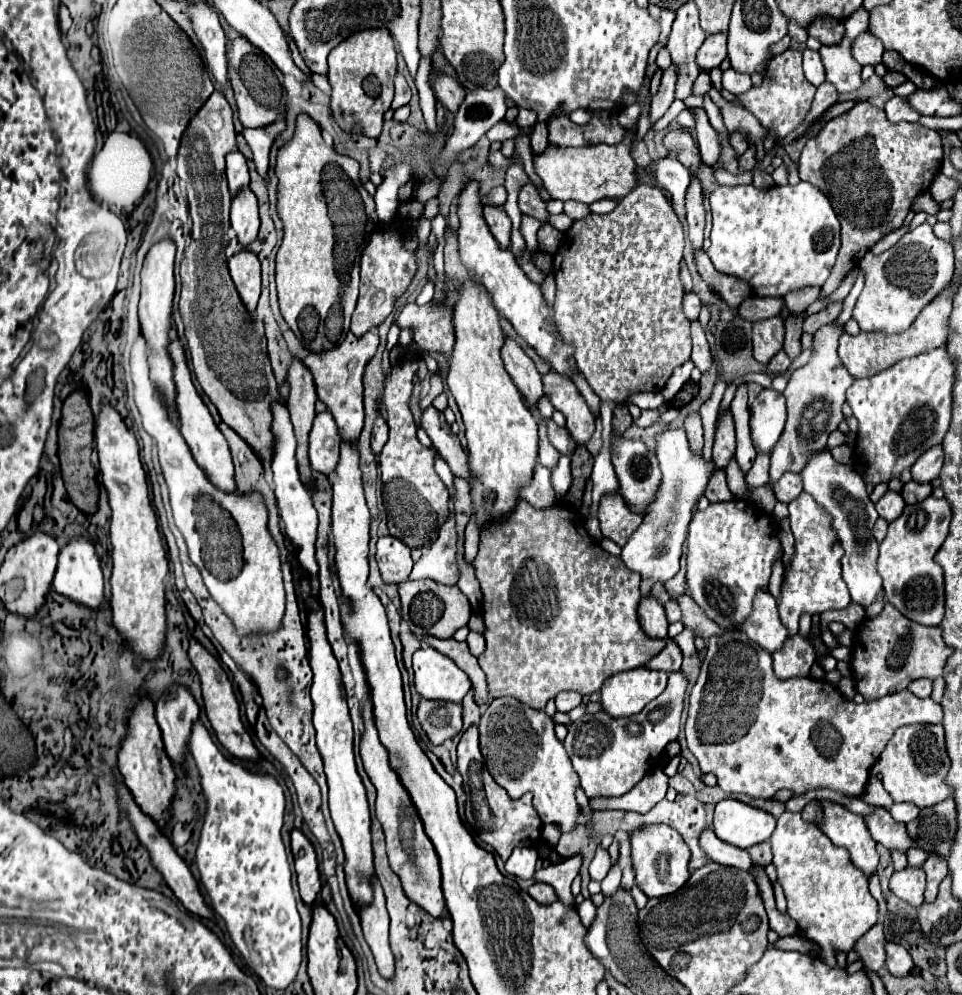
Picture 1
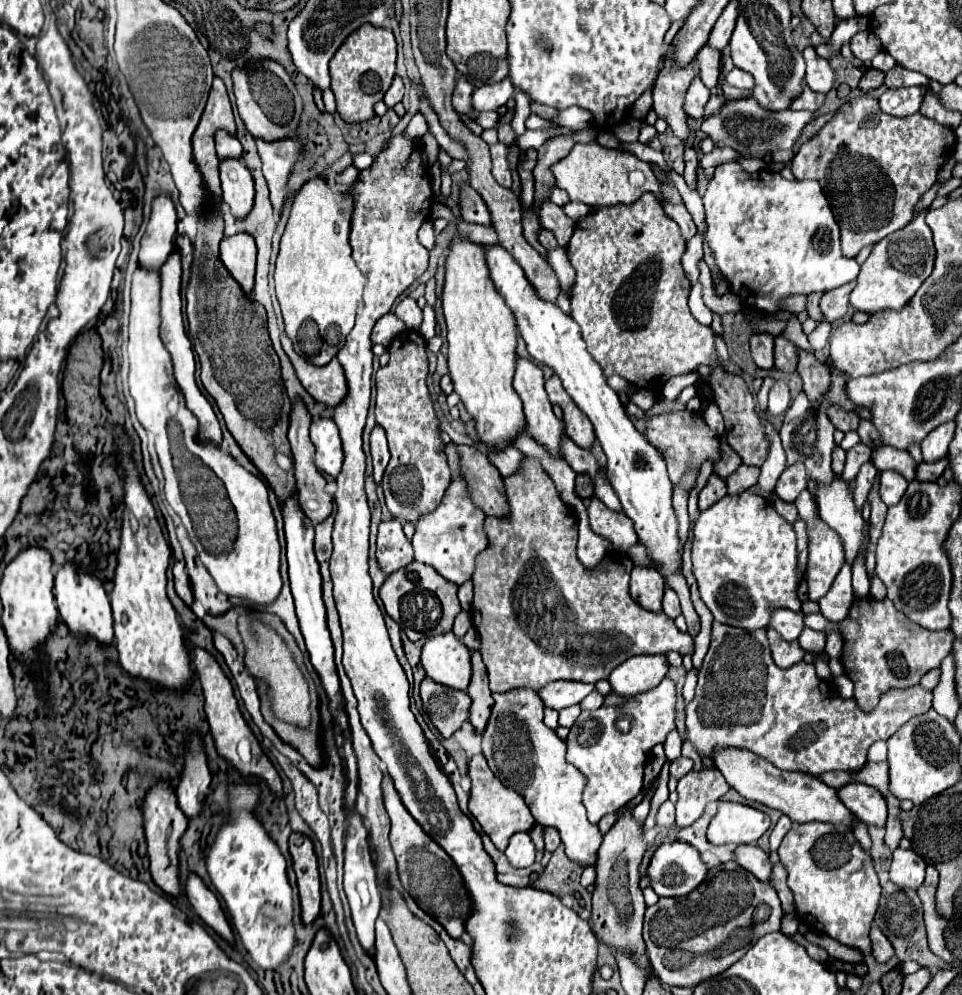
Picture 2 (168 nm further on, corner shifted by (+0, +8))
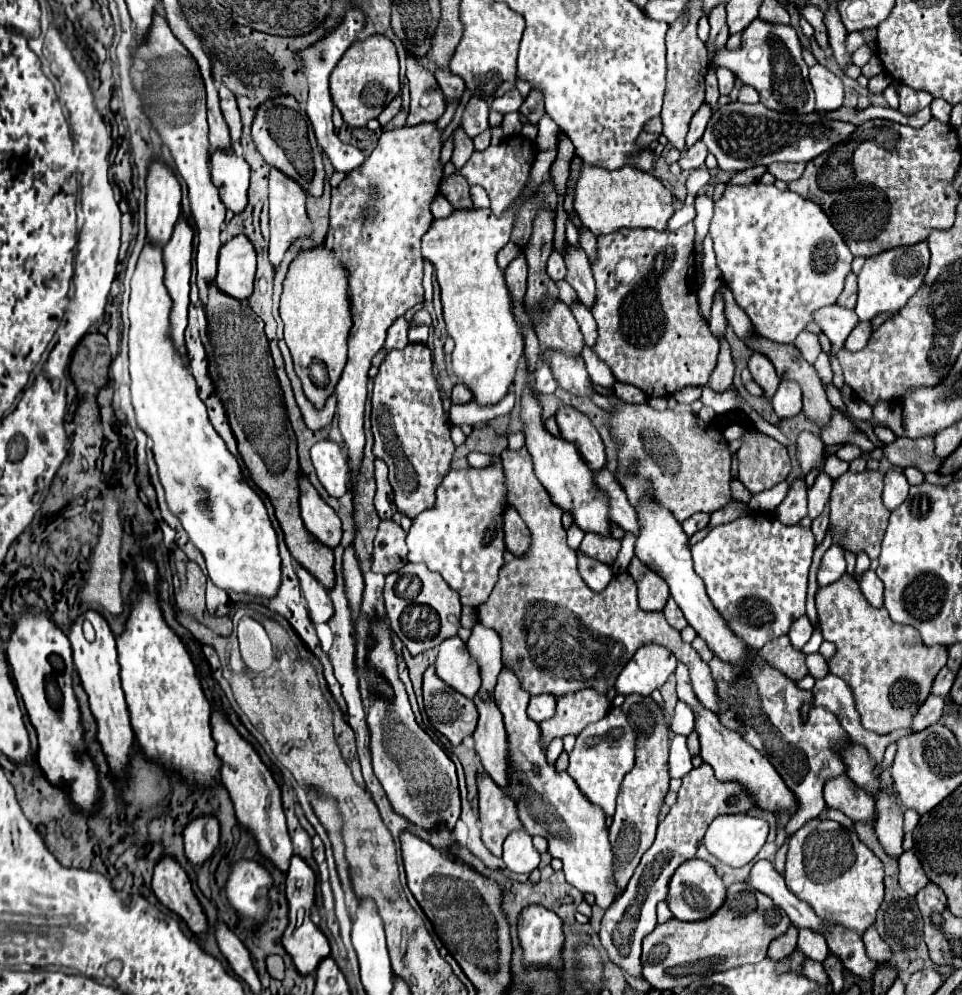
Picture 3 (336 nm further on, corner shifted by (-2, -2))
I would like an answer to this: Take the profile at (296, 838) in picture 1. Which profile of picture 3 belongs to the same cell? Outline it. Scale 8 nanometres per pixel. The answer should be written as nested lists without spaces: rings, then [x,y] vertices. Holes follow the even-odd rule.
[[[293,855],[293,859],[291,859],[291,867],[287,871],[285,885],[287,885],[287,901],[289,901],[289,927],[283,933],[283,945],[285,945],[287,953],[293,957],[297,971],[307,975],[307,973],[313,973],[317,969],[319,961],[329,955],[329,943],[327,943],[327,937],[323,935],[323,931],[311,919],[311,913],[315,907],[315,873],[305,863],[305,859],[301,859],[299,855]]]

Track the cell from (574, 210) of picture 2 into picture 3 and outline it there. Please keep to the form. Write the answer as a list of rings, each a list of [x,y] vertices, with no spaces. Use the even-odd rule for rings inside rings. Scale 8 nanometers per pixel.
[[[581,227],[579,229],[579,245],[585,249],[589,259],[595,259],[595,243],[597,243],[597,237],[591,235],[591,231],[587,231],[587,227]]]

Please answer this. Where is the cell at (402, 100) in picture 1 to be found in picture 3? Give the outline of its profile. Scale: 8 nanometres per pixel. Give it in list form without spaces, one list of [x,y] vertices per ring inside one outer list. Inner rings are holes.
[[[397,95],[397,97],[395,97],[395,99],[393,99],[385,109],[383,109],[383,113],[377,117],[379,123],[381,123],[381,125],[387,125],[387,123],[389,123],[397,113],[399,113],[399,109],[401,109],[401,97]]]

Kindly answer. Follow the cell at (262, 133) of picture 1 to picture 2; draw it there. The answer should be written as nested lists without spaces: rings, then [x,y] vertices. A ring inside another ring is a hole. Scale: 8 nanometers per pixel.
[[[289,137],[285,141],[257,141],[259,157],[263,161],[263,175],[271,191],[271,205],[281,211],[287,197],[287,181],[297,161],[297,143]]]

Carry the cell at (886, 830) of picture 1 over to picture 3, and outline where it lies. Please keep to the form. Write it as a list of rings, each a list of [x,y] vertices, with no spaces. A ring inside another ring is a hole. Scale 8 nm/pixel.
[[[847,775],[835,777],[825,783],[825,803],[831,809],[843,811],[853,821],[875,823],[877,819],[875,799],[859,785],[851,783]]]

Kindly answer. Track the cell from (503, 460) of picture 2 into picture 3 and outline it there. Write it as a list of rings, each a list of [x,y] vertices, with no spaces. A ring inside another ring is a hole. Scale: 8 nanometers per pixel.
[[[469,453],[467,461],[469,461],[471,467],[487,467],[487,465],[493,463],[493,457],[485,455],[485,453]]]

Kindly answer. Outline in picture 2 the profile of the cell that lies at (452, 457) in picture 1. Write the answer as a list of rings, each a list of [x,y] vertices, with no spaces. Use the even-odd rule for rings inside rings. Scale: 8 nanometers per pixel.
[[[457,445],[461,457],[461,469],[469,473],[469,485],[473,485],[473,501],[491,517],[507,517],[509,503],[503,487],[503,477],[489,465],[485,453],[479,453],[473,447]]]

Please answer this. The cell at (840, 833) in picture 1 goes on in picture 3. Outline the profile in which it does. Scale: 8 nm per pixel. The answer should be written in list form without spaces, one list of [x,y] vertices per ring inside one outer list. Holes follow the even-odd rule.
[[[683,663],[677,665],[675,669],[675,677],[677,677],[677,697],[681,701],[687,701],[693,711],[695,711],[695,729],[699,733],[699,741],[701,741],[701,759],[705,763],[709,763],[715,771],[715,777],[719,781],[733,781],[739,783],[755,801],[755,805],[759,809],[771,811],[771,813],[787,813],[789,817],[793,817],[799,809],[799,801],[797,797],[791,793],[791,789],[785,785],[785,781],[779,777],[779,773],[775,771],[775,767],[769,763],[769,759],[765,755],[761,755],[759,751],[755,751],[749,743],[745,743],[745,739],[735,733],[725,729],[717,715],[709,709],[705,709],[697,699],[695,693],[691,691],[691,681],[689,681],[689,671]]]

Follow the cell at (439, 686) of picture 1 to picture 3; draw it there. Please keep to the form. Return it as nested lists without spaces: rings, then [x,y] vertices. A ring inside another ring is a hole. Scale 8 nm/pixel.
[[[459,637],[445,639],[439,645],[439,653],[435,659],[435,671],[439,679],[443,679],[449,687],[459,691],[461,695],[473,699],[473,695],[481,687],[479,667],[471,659],[465,643]]]

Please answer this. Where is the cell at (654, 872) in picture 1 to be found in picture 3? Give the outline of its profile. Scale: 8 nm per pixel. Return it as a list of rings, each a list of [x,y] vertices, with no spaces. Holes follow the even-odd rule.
[[[689,859],[687,863],[681,863],[675,869],[675,875],[671,875],[669,883],[669,893],[667,893],[667,905],[673,913],[673,917],[681,921],[699,921],[709,915],[713,915],[725,899],[725,883],[721,877],[715,873],[715,869],[701,859]]]

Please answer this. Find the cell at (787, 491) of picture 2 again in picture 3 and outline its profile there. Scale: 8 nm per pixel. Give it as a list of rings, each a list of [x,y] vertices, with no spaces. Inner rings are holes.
[[[795,479],[787,497],[777,507],[777,519],[785,525],[795,525],[807,515],[807,487],[803,479]]]

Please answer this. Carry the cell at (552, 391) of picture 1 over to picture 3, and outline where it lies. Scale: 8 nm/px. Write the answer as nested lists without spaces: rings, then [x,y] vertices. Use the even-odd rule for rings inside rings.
[[[561,405],[555,413],[555,419],[559,423],[559,431],[561,437],[571,441],[581,457],[585,459],[585,463],[597,471],[605,467],[605,449],[603,449],[603,441],[597,433],[597,429],[593,427],[593,423],[589,421],[589,417],[581,411],[577,411],[575,407],[569,405]]]

